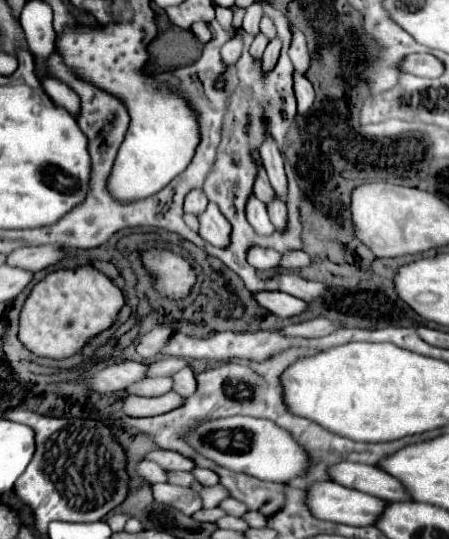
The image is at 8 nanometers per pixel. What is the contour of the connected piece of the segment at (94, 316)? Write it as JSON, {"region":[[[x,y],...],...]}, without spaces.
{"region":[[[82,266],[76,270],[58,270],[58,272],[48,274],[42,282],[38,282],[32,288],[30,296],[26,298],[24,308],[20,312],[18,338],[36,356],[46,356],[46,358],[56,358],[56,360],[70,358],[70,356],[78,354],[94,336],[108,330],[116,322],[122,306],[124,306],[122,290],[116,290],[114,282],[108,276],[104,276],[102,272],[98,272],[96,268]]]}

